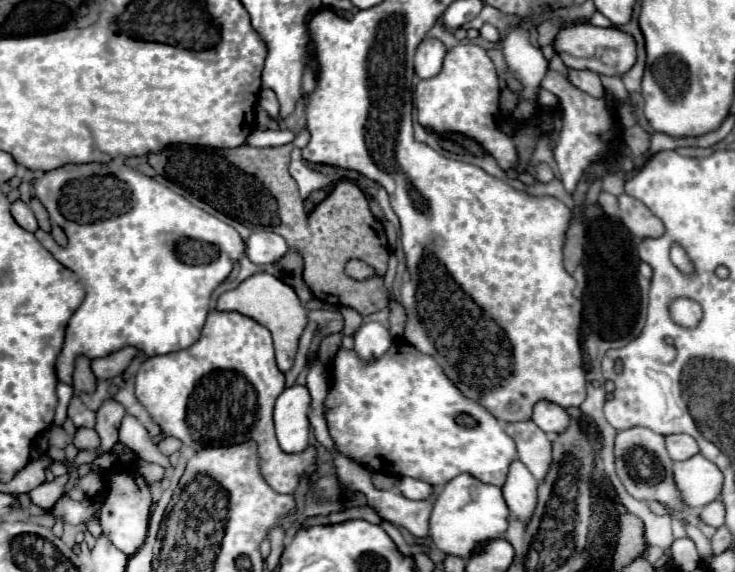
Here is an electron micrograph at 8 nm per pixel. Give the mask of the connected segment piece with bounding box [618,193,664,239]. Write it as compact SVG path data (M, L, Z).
M620 195L620 213L622 213L622 223L630 229L632 235L644 239L644 237L660 237L664 233L662 221L638 199L630 195Z

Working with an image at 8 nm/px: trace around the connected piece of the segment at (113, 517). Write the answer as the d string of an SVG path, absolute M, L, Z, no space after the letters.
M122 463L108 477L108 495L104 495L104 501L100 507L100 525L102 525L102 533L110 535L110 541L120 551L124 551L126 555L132 555L134 551L138 551L138 547L146 539L152 497L150 497L148 483L134 471L124 471L124 469L126 465Z

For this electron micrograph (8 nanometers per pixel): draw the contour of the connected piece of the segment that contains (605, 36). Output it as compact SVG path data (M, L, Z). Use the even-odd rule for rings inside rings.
M564 25L554 41L556 51L570 69L590 69L598 75L622 77L636 63L636 41L630 33L618 27L594 27L594 25Z

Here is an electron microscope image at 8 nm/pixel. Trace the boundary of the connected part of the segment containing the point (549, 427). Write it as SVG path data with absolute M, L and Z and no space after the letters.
M538 401L534 405L532 421L546 433L562 433L570 425L570 415L564 407L550 403L550 401Z

